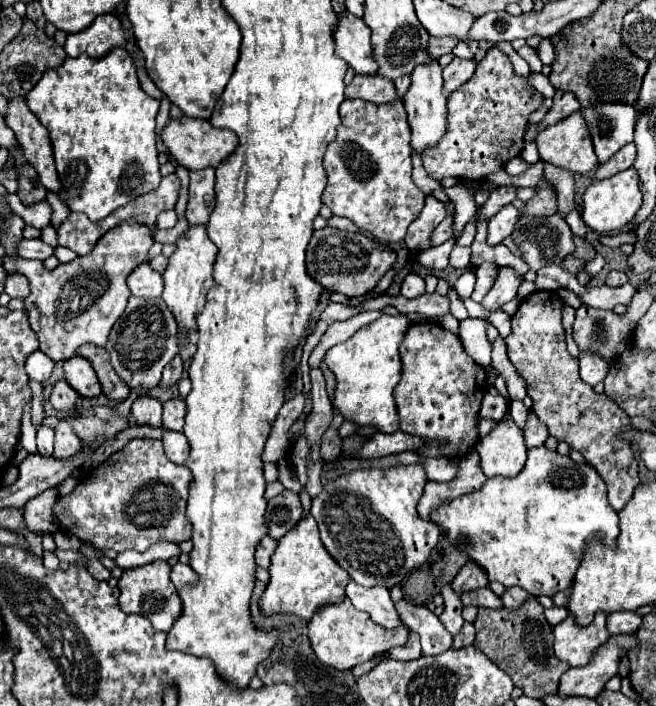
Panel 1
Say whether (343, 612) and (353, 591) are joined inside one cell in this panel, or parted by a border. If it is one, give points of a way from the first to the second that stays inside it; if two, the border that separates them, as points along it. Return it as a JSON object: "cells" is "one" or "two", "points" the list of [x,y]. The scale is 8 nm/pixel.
{"cells":"two","points":[[346,597],[351,600],[357,610],[369,614],[371,620],[378,625],[388,629],[397,629],[404,625]]}

